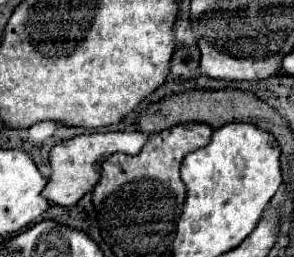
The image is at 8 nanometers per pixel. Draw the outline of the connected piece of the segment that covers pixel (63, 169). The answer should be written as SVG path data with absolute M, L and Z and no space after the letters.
M95 132L95 134L83 134L75 136L71 140L59 142L51 150L51 168L53 174L43 190L43 196L59 206L73 206L77 204L87 192L95 188L95 184L101 178L101 164L105 158L109 158L115 152L125 152L125 154L139 154L145 142L151 138L151 134L145 132Z

